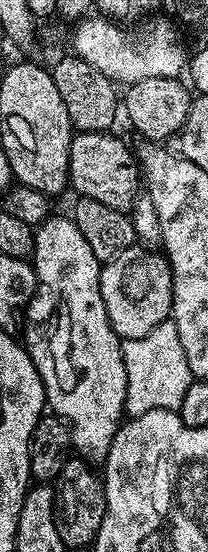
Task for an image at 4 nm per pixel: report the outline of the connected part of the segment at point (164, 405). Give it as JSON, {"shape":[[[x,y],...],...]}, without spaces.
{"shape":[[[168,319],[157,323],[149,335],[141,339],[123,341],[123,362],[125,363],[125,413],[128,418],[145,415],[145,411],[174,409],[181,407],[185,391],[189,391],[191,368],[185,359],[185,347],[181,347],[181,335],[177,335],[174,321]]]}

